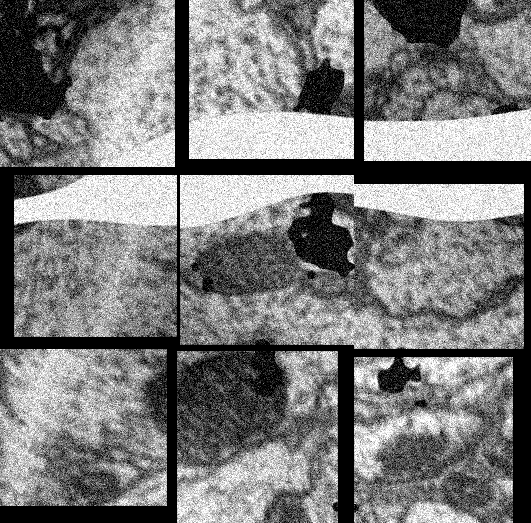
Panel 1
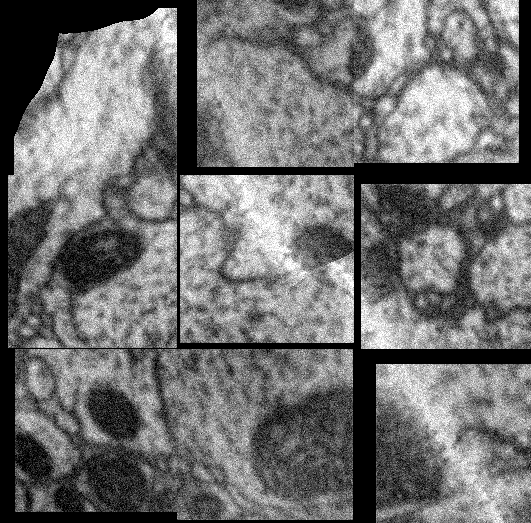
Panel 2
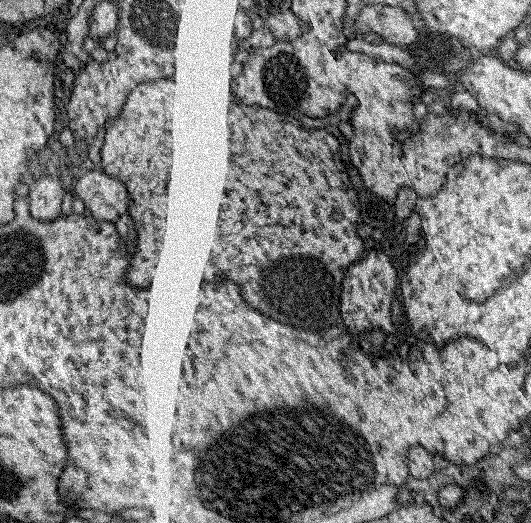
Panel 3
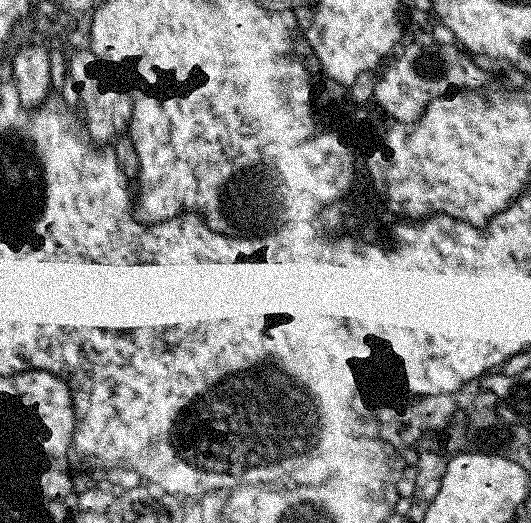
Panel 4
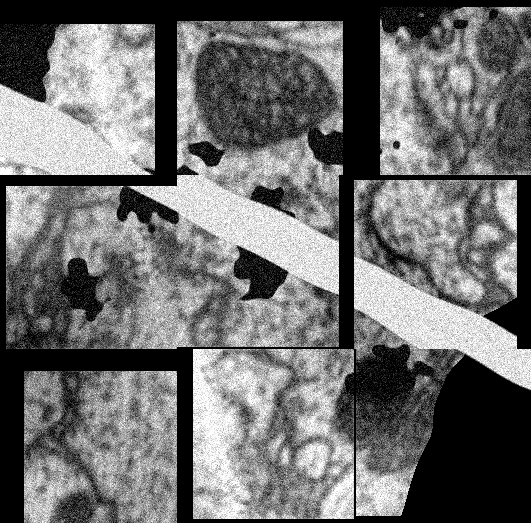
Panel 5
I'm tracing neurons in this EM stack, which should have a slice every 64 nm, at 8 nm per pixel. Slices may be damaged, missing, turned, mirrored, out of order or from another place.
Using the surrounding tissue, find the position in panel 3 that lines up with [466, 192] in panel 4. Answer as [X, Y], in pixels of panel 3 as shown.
[469, 266]

